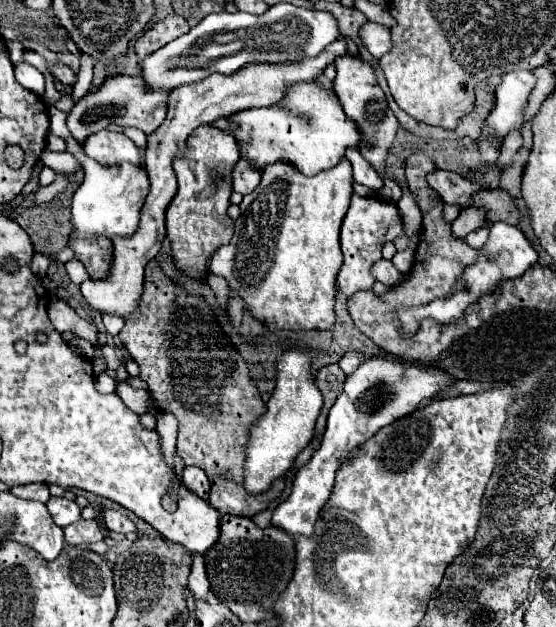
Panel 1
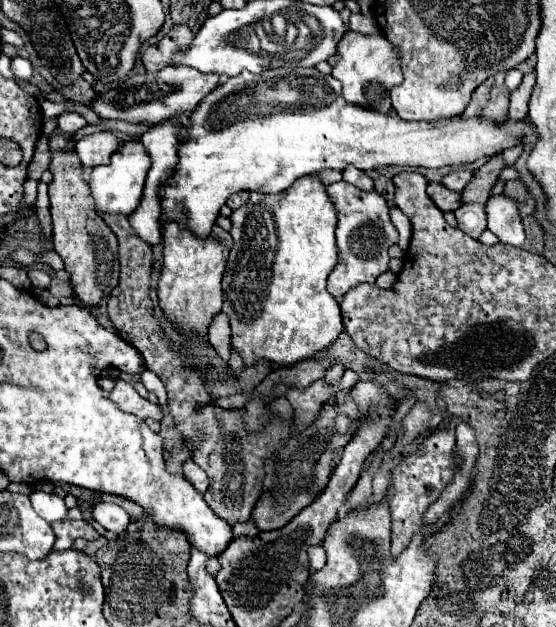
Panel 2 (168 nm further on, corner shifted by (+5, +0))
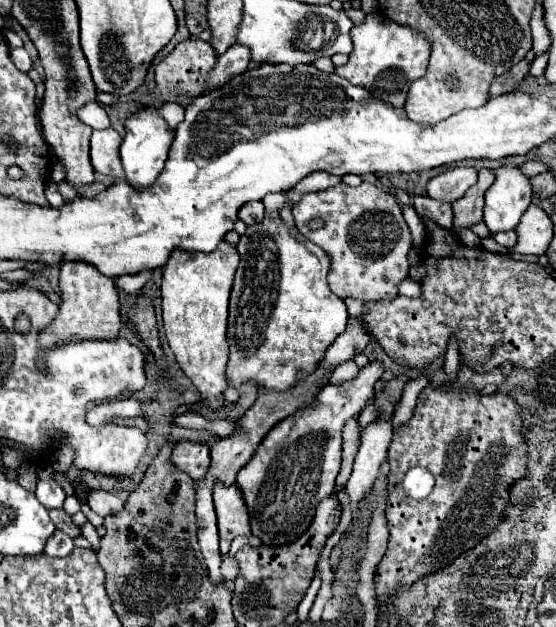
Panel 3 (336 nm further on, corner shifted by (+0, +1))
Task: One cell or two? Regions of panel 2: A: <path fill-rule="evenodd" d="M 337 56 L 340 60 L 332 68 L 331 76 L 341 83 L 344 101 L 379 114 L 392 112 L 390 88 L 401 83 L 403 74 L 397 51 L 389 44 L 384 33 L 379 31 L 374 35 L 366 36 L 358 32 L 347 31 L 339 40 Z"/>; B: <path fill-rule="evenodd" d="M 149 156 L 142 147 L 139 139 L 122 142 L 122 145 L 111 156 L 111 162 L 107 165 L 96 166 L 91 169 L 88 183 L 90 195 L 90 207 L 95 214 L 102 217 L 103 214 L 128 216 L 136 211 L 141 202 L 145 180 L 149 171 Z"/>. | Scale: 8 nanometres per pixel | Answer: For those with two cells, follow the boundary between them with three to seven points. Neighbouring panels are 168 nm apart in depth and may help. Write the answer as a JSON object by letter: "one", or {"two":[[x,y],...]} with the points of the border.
{"A":"one","B":"one"}

